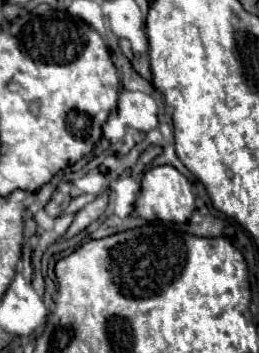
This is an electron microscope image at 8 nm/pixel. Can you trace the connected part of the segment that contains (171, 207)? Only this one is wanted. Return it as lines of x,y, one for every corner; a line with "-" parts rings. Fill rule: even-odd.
157,166
145,172
141,180
141,192
135,200
135,214
145,220
161,220
161,222
185,222
195,210
195,198
191,192
191,182
177,172
173,166

